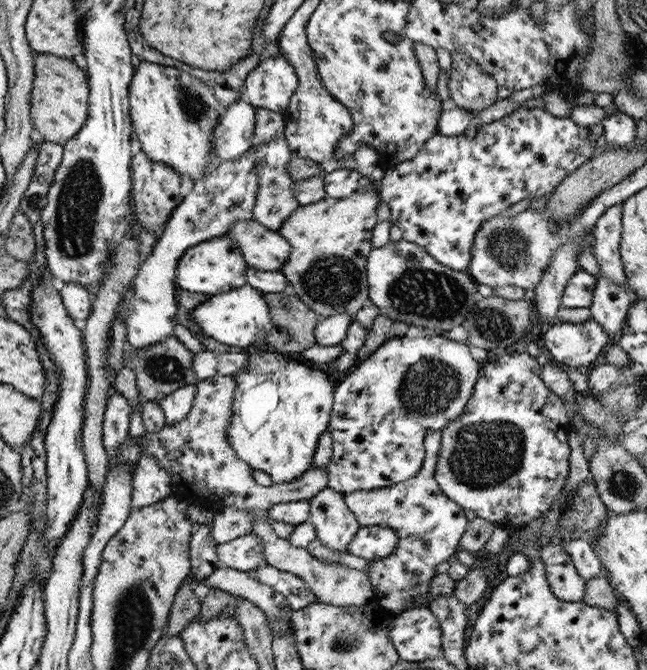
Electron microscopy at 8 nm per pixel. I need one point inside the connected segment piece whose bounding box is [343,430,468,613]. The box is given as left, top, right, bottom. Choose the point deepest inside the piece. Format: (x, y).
(428, 524)

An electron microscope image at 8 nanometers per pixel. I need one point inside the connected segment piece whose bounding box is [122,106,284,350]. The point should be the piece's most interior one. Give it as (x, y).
(226, 193)

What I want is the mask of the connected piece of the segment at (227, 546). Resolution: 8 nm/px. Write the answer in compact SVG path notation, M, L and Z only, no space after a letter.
M253 534L238 536L217 544L215 546L215 556L222 566L238 571L249 571L265 564L263 552L259 546L259 538Z

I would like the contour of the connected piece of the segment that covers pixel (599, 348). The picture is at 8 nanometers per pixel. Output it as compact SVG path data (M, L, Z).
M590 319L585 323L560 323L558 321L544 327L538 334L543 342L543 351L551 356L553 363L564 369L576 369L578 366L591 366L600 354L609 346L608 335Z

